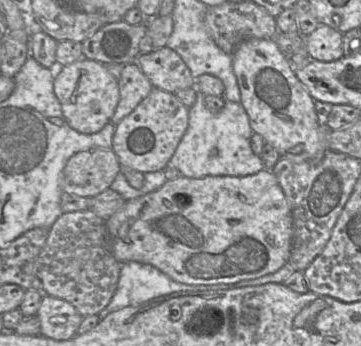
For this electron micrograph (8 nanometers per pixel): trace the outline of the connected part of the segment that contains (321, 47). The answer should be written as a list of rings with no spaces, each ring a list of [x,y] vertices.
[[[319,23],[318,27],[306,37],[306,46],[314,60],[331,62],[344,56],[343,33],[325,24]]]

